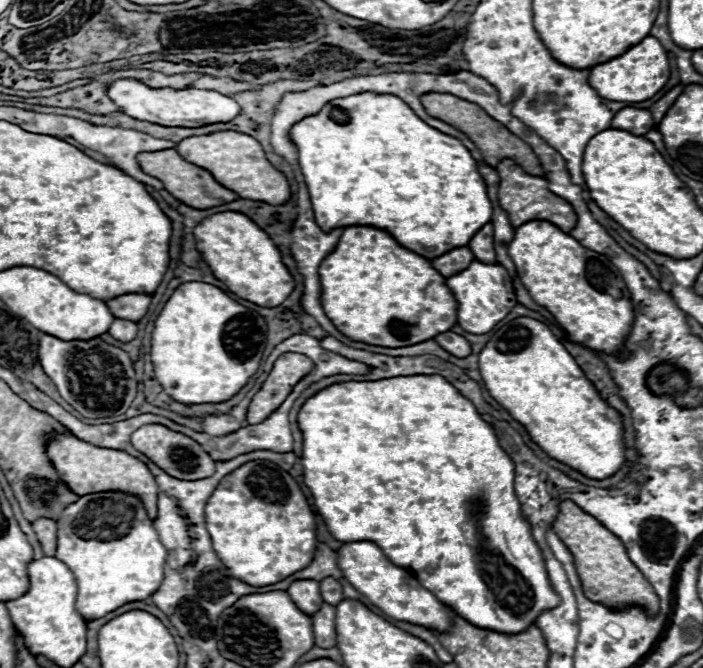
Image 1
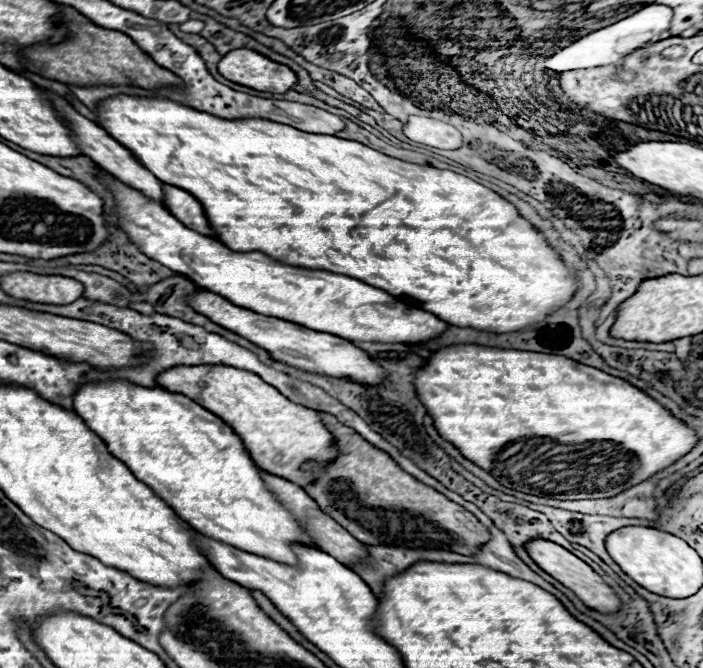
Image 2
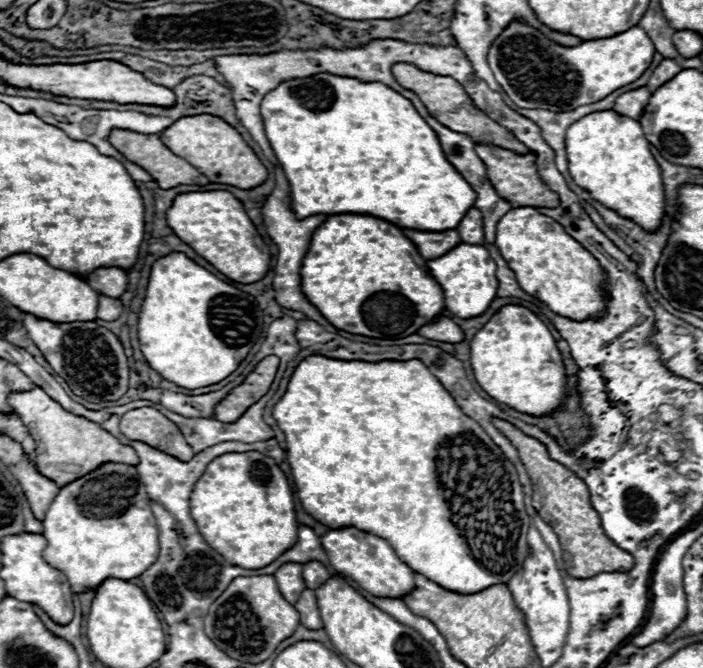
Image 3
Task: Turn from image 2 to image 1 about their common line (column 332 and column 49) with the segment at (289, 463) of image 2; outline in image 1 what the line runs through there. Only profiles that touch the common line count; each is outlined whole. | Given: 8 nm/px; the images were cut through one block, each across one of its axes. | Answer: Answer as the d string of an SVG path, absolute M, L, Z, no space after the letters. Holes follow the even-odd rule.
M70 432L50 436L48 438L48 458L54 464L54 468L60 472L62 480L74 494L92 494L92 492L102 492L102 490L118 490L118 492L128 492L138 498L142 498L142 504L146 506L146 512L150 514L150 520L158 516L158 486L154 476L150 474L148 466L134 456L122 452L122 450L112 450L112 448L98 448L88 442L78 440Z

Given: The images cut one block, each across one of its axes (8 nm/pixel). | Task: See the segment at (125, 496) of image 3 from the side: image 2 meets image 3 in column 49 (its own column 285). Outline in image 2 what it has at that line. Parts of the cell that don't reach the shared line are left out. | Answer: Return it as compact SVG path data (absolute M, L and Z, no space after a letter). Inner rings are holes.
M98 380L78 386L74 410L84 418L90 430L106 442L110 454L120 458L142 484L178 512L184 522L190 522L194 530L202 530L202 534L210 534L210 538L230 542L230 546L242 546L242 550L250 550L252 554L266 554L266 558L286 564L296 562L290 542L312 542L292 514L264 488L254 460L234 430L188 396L168 392L162 386L136 386L130 380Z

